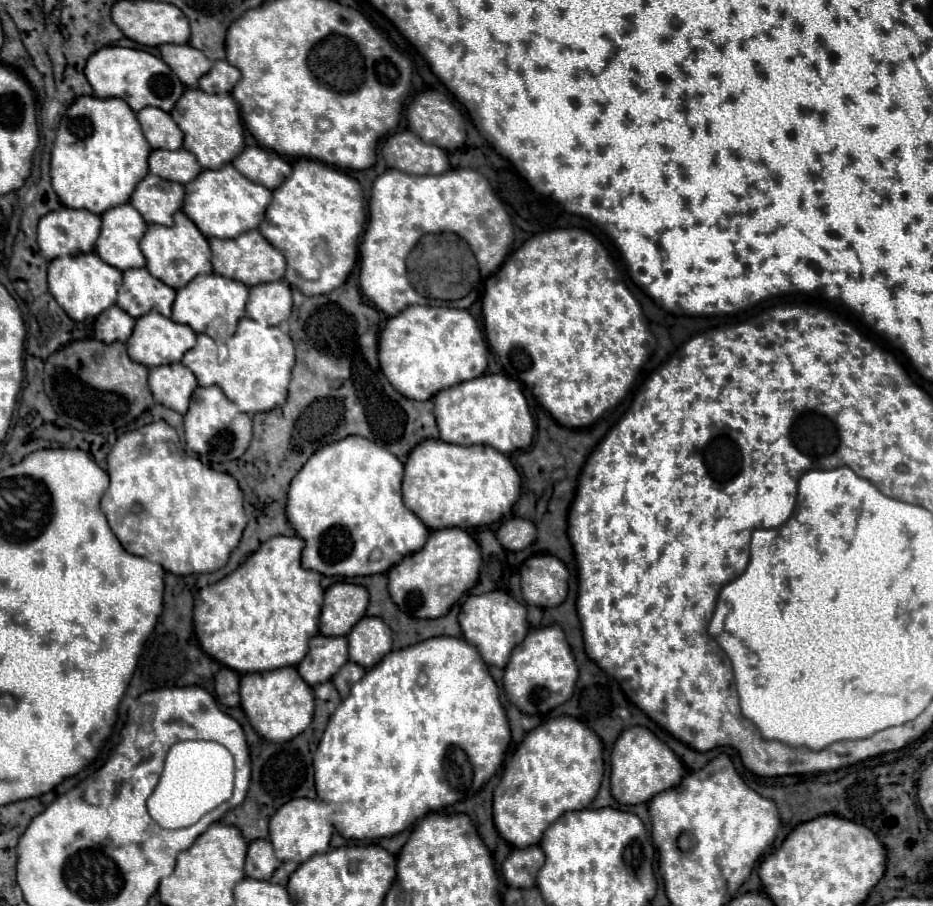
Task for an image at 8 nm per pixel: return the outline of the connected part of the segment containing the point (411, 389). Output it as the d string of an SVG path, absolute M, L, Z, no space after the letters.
M412 305L388 319L378 339L378 359L384 377L400 395L426 401L458 381L480 377L488 365L488 345L466 309Z

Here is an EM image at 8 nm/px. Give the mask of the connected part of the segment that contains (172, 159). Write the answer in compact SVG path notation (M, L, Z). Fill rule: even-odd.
M156 149L148 157L148 167L150 173L166 177L168 181L178 181L182 185L190 183L202 171L196 157L186 149L176 149L176 151Z

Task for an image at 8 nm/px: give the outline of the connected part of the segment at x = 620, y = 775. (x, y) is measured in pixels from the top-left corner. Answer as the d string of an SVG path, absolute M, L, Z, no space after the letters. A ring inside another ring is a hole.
M640 725L628 727L618 735L612 747L610 767L612 767L612 773L610 773L612 795L618 803L624 803L624 805L638 805L638 803L650 801L656 793L678 785L678 781L686 773L686 767L674 755L674 751L666 743L662 743L650 729Z

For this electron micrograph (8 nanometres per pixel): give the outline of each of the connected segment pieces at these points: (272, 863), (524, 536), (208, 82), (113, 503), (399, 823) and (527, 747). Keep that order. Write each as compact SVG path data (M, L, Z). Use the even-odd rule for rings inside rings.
M256 839L250 843L248 855L246 855L246 877L270 879L278 867L280 867L280 861L274 857L274 851L268 839Z
M522 517L506 519L498 529L498 541L508 551L520 551L536 539L536 525Z
M214 61L210 73L198 81L198 87L206 93L230 93L240 77L238 69L234 69L228 61Z
M156 421L120 435L108 453L108 475L110 487L102 497L102 511L128 553L160 563L164 571L174 575L210 573L226 565L246 527L244 493L230 473L218 473L200 459L188 457L174 427Z
M432 637L390 651L374 669L366 671L350 689L348 699L338 705L314 755L316 793L318 799L334 805L334 827L344 839L390 837L430 811L472 797L504 762L510 742L498 687L478 649L462 637Z
M552 717L532 729L524 741L518 745L514 751L512 759L506 763L504 773L500 777L500 783L494 789L494 825L498 833L514 847L524 849L530 845L540 843L542 833L566 811L574 809L586 809L602 783L602 773L604 773L604 757L602 757L602 743L600 737L580 723L574 717Z

